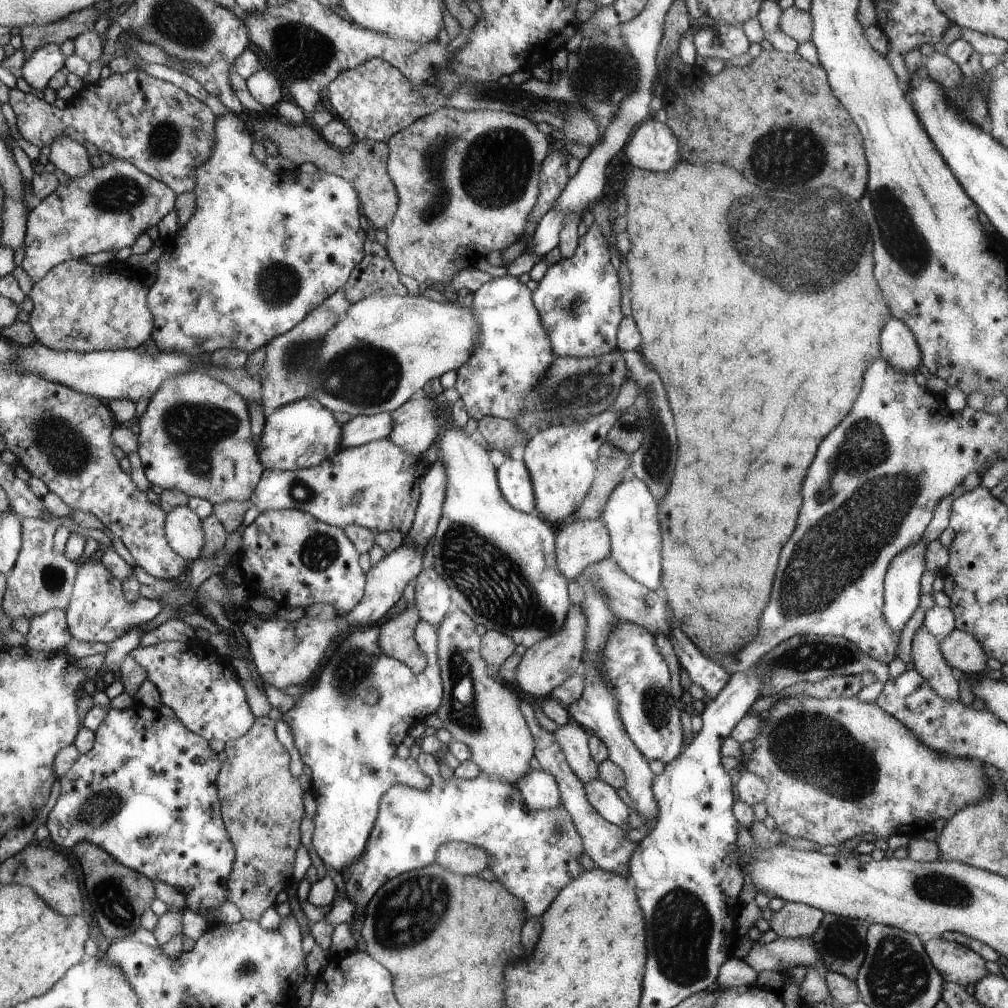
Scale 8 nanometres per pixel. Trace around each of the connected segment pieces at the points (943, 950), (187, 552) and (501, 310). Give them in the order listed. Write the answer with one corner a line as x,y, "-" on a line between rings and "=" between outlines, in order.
941,936
930,938
923,945
944,982
966,987
980,982
989,972
985,960
966,946
942,940
=
186,505
166,513
165,534
170,546
188,564
201,556
206,544
201,518
=
507,274
503,277
494,277
485,282
474,292
474,299
469,305
474,310
474,318
478,320
478,346
470,360
457,370
455,388
460,393
469,418
479,420
484,417
500,417
513,419
522,412
522,400
530,390
538,386
549,373
550,366
557,360
554,354
549,332
542,326
541,313
534,306
533,294
528,286
518,281
518,278

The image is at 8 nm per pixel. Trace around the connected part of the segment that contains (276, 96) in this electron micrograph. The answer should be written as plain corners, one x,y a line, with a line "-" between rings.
261,68
258,72
254,72
250,78
246,78
246,86
252,98
266,108
272,108
274,104
282,101
284,88
280,80
274,76
274,72
265,68

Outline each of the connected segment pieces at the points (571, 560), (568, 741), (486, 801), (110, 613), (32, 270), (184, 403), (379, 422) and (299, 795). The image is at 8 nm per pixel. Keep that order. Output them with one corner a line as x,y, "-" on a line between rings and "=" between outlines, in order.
573,520
556,531
556,554
558,567
571,581
592,563
598,563
611,554
608,529
596,520
=
566,723
561,725
553,734
565,752
569,766
583,784
599,778
599,764
592,759
589,750
589,739
591,738
589,732
577,723
=
420,753
417,763
422,772
431,778
430,786
424,790
416,790
406,784
396,784
386,790
386,794
381,798
377,822
370,834
364,856
352,866
348,866
348,870
342,874
346,898
355,904
352,923
348,923
351,931
355,922
365,916
366,905
385,882
398,874
428,866
431,861
435,861
439,845
448,841
470,843
486,850
486,854
490,854
488,868
496,874
502,886
508,887
514,895
522,899
528,918
542,916
552,904
552,900
556,900
562,888
583,872
584,869
580,867
577,859
584,853
584,843
573,824
572,815
564,806
556,806
552,810
530,810
518,787
508,782
494,780
482,774
472,780
462,780
456,775
444,779
440,774
437,756
430,753
=
98,550
90,556
88,562
80,564
79,559
72,561
76,564
76,578
70,596
70,604
64,610
68,630
74,638
85,642
112,642
121,637
128,628
140,626
156,618
162,610
162,604
157,600
140,597
136,602
128,602
120,580
100,562
102,551
=
112,158
102,167
92,167
92,170
86,172
84,176
70,178
66,184
59,185
45,200
35,201
35,206
27,214
27,230
23,245
25,256
21,267
36,283
64,261
84,259
96,252
117,253
125,246
132,246
140,234
156,226
170,210
174,210
176,206
174,200
176,193
170,190
165,182
144,174
133,163
=
186,372
166,380
150,398
146,411
138,418
138,425
137,453
151,486
174,489
189,497
206,499
216,506
230,500
249,500
265,472
253,442
249,404
232,387
206,373
=
392,413
351,417
350,422
342,425
340,451
362,446
378,439
388,439
392,428
394,428
=
260,717
254,722
249,732
242,735
240,738
228,741
225,743
226,751
226,766
222,765
220,773
217,777
217,789
218,798
222,801
222,810
226,810
226,826
230,826
229,838
234,838
234,846
238,846
238,862
233,862
234,878
230,878
230,898
227,900
227,904
236,905
242,917
246,920
260,920
260,916
266,912
266,908
270,906
274,907
276,904
276,896
284,891
286,888
286,882
292,878
292,870
294,870
294,860
296,860
296,852
298,852
298,846
300,846
300,824
304,820
304,790
298,782
298,778
294,778
290,774
290,754
288,750
282,746
282,742
276,738
274,734
274,726
276,726
276,720
270,717

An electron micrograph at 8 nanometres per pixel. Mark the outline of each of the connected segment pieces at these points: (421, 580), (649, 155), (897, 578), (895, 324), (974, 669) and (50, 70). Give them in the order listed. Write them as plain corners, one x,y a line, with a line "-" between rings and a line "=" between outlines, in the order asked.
434,567
421,571
416,578
415,604
421,620
438,627
453,608
450,588
=
652,117
642,122
624,152
632,166
652,172
670,172
683,160
672,130
=
923,540
906,548
904,552
898,554
898,557
890,562
888,573
885,577
885,618
886,624
890,626
890,630
894,634
901,634
906,626
906,622
910,620
910,617
920,602
920,577
924,574
924,565
926,564
926,552
928,544
=
892,317
881,334
881,357
886,359
894,370
902,374
915,376
922,364
922,352
916,335
906,326
=
955,628
939,641
939,647
954,672
960,675
985,674
988,656
974,634
=
47,43
40,46
25,60
22,71
21,84
23,87
41,93
49,86
50,80
56,72
65,66
66,58
62,54
60,45

